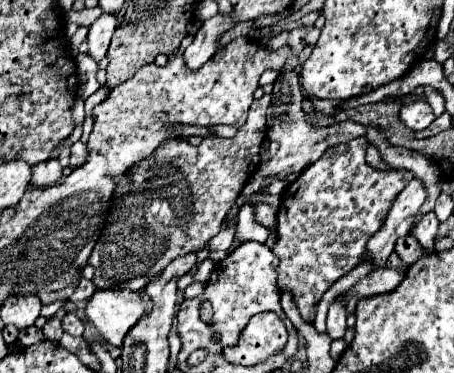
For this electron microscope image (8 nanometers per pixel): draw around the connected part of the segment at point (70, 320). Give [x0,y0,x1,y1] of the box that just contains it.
[63,313,83,337]

